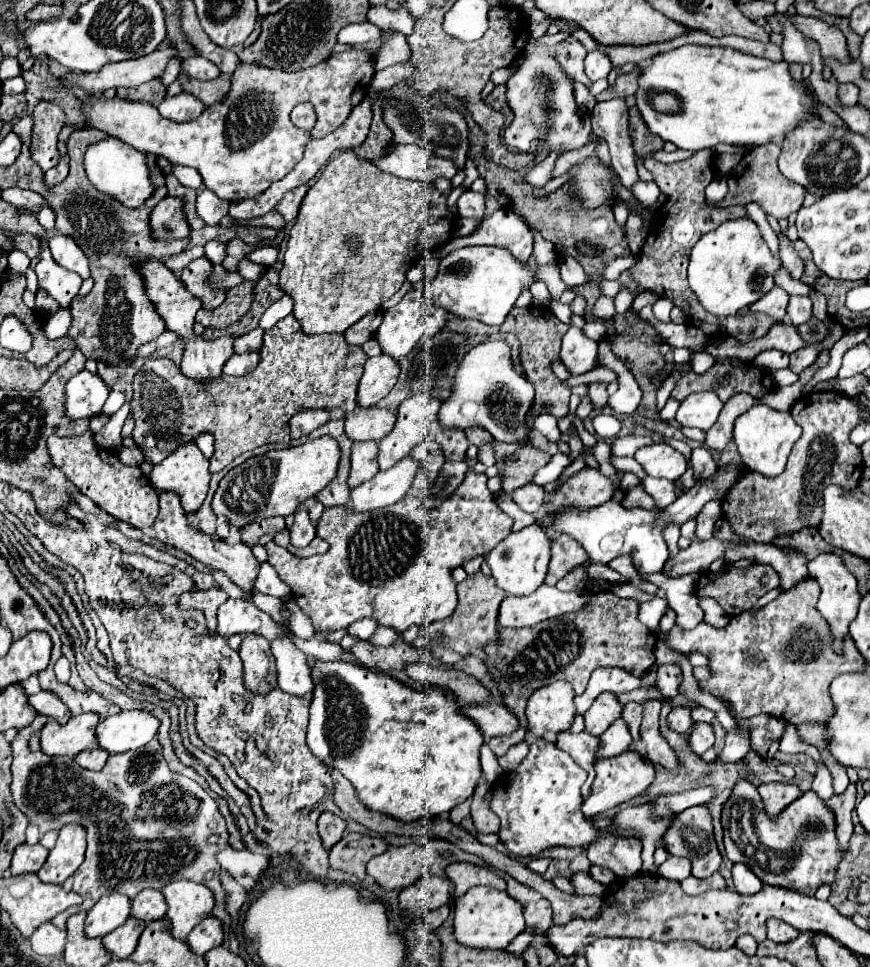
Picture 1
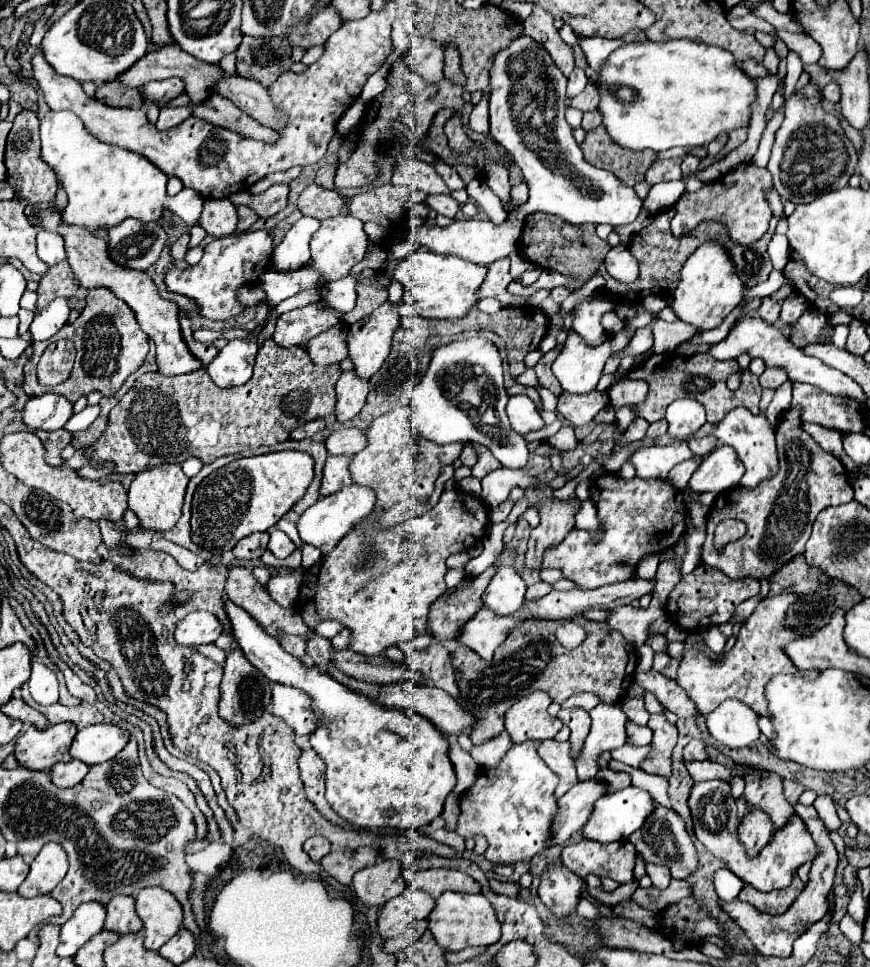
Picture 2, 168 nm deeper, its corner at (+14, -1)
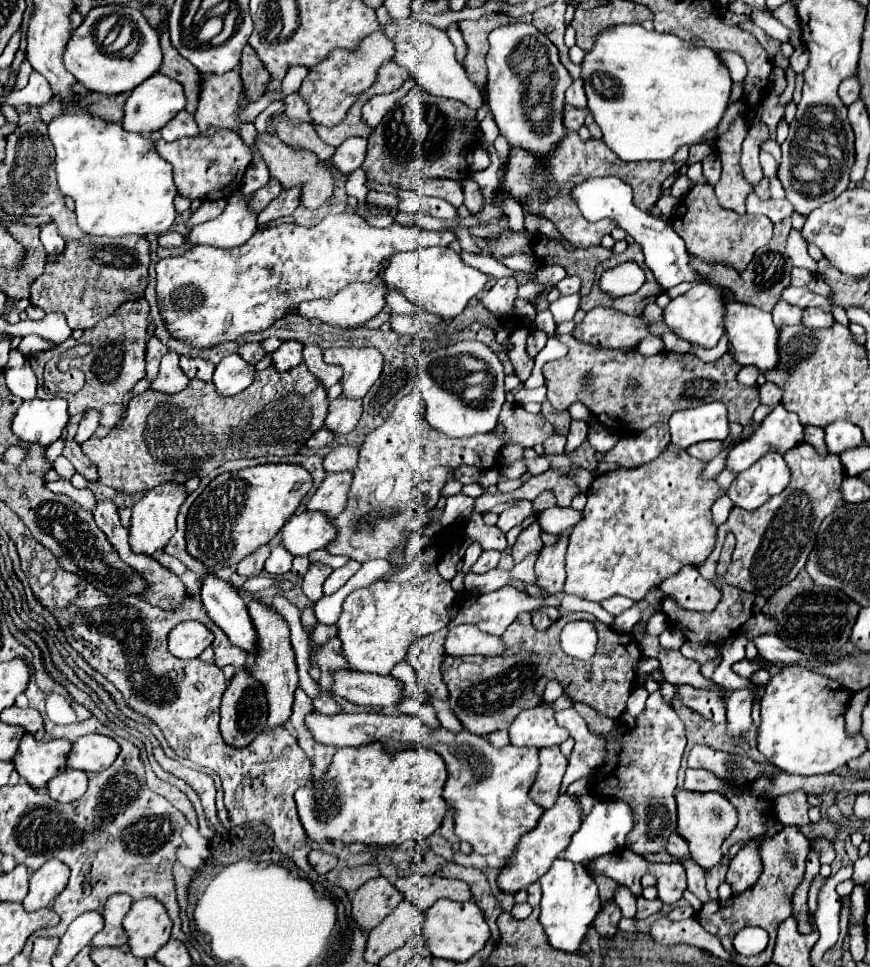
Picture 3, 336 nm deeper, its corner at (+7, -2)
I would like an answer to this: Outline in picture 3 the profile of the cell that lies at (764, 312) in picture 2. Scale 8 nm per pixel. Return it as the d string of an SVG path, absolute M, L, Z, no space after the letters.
M779 300L777 306L773 308L773 322L777 328L789 326L789 324L801 324L801 308Z

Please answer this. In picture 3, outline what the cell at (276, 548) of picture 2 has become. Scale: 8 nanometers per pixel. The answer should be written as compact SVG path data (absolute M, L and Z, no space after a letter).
M277 542L271 550L269 560L265 562L265 570L269 574L287 574L291 570L291 562L293 562L293 554L285 552L285 548L281 548L281 542Z

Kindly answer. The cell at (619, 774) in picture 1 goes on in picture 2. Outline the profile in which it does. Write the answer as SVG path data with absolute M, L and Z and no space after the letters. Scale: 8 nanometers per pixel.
M596 779L582 781L580 785L574 785L570 791L566 791L566 795L558 799L558 811L550 829L550 847L564 845L574 831L580 831L582 823L586 823L590 811L594 809L594 799L600 799L604 793L606 783Z

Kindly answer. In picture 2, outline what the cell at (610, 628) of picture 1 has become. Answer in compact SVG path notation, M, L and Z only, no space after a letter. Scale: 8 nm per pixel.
M576 617L576 621L582 623L588 637L578 649L572 651L558 645L554 637L556 629L550 629L552 621L546 619L524 619L518 623L510 631L506 643L494 651L494 657L490 661L478 659L478 655L474 655L474 651L468 647L456 647L452 653L452 667L456 671L456 683L460 689L458 703L476 719L476 725L470 733L474 745L500 735L504 731L506 709L528 693L544 691L552 697L552 701L562 703L570 695L590 691L598 695L602 703L618 703L620 693L628 691L634 681L638 663L634 647L624 639L620 631L610 629L606 623L588 621L584 617Z

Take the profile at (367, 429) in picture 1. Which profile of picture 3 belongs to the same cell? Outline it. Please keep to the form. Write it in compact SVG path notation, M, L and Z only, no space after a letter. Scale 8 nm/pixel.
M337 446L333 448L325 460L323 460L323 466L327 472L341 472L341 470L353 470L357 466L357 460L359 460L359 448L357 446Z

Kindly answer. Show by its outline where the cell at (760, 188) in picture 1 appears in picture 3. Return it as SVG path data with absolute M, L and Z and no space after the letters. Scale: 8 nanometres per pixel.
M697 184L691 188L677 210L673 220L673 230L685 240L687 252L697 254L707 262L723 262L735 270L743 270L757 248L765 246L773 236L773 222L763 214L737 214L733 210L723 210L711 184Z

